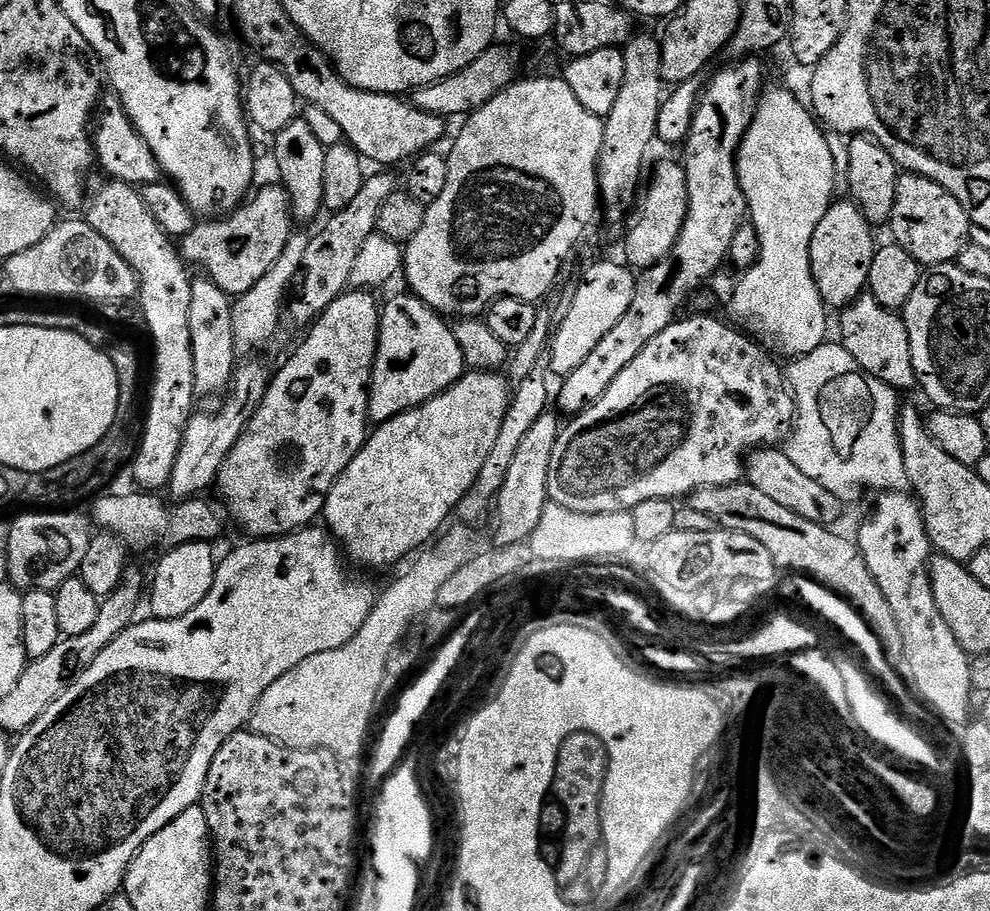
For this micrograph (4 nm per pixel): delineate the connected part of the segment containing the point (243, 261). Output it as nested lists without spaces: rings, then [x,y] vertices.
[[[276,182],[266,185],[265,188],[259,188],[260,187],[257,187],[255,191],[253,191],[251,195],[249,195],[239,206],[231,209],[231,211],[227,214],[224,214],[224,217],[222,217],[221,220],[212,220],[216,218],[208,218],[205,219],[208,220],[205,224],[204,221],[196,223],[194,230],[190,230],[190,234],[183,236],[178,244],[180,255],[184,257],[185,261],[192,266],[197,264],[197,266],[204,271],[201,273],[203,273],[207,279],[212,280],[214,282],[214,286],[218,286],[218,290],[225,292],[229,298],[239,298],[247,294],[248,291],[253,290],[254,286],[257,286],[258,282],[264,278],[266,272],[274,266],[274,262],[277,262],[278,258],[282,256],[282,250],[285,249],[287,240],[291,238],[294,233],[294,226],[292,226],[292,224],[294,225],[294,217],[292,214],[292,205],[288,203],[288,189]]]

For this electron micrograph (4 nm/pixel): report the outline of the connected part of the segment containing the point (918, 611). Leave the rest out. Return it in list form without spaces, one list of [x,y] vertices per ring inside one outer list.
[[[880,492],[872,513],[860,524],[854,535],[854,543],[859,548],[870,574],[874,574],[874,582],[878,582],[878,590],[886,594],[886,602],[890,602],[890,610],[894,610],[894,622],[898,622],[898,630],[902,634],[903,661],[907,662],[913,687],[917,695],[945,723],[955,726],[965,725],[970,719],[970,704],[974,691],[971,684],[970,653],[954,638],[954,630],[942,618],[942,610],[938,610],[938,602],[934,602],[932,589],[932,569],[930,567],[934,555],[932,540],[924,525],[924,512],[915,495],[908,492]]]

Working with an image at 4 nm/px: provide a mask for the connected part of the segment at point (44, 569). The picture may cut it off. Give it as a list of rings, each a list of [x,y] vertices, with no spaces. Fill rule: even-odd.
[[[32,512],[29,516],[20,516],[8,532],[8,577],[17,589],[55,593],[62,582],[79,573],[93,535],[89,517],[76,512]]]

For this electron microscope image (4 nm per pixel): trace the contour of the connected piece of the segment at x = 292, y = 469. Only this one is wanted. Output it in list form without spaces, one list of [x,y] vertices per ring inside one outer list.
[[[348,290],[343,296],[330,302],[326,311],[316,317],[314,323],[307,329],[308,337],[296,348],[296,353],[281,366],[275,369],[274,375],[268,381],[268,389],[262,398],[262,402],[256,408],[256,413],[248,418],[248,425],[238,438],[234,450],[226,458],[224,465],[220,467],[218,477],[218,489],[220,488],[219,499],[226,509],[227,515],[236,519],[236,524],[244,532],[249,532],[252,538],[267,538],[269,536],[284,536],[288,532],[296,532],[299,528],[307,528],[313,523],[312,520],[321,515],[324,511],[324,503],[328,501],[328,495],[332,484],[343,474],[346,466],[360,453],[360,448],[370,432],[370,421],[368,418],[368,385],[372,383],[372,367],[376,357],[376,339],[380,333],[380,309],[381,305],[371,291]]]

